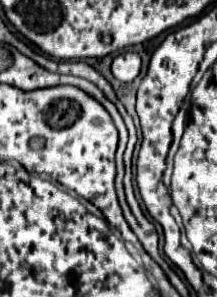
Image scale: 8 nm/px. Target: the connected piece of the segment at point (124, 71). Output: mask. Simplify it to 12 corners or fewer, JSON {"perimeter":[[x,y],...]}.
{"perimeter":[[135,52],[119,54],[111,72],[119,82],[131,82],[141,70]]}

